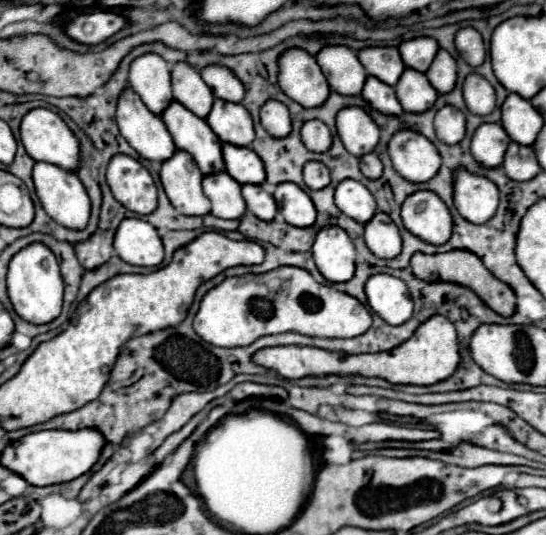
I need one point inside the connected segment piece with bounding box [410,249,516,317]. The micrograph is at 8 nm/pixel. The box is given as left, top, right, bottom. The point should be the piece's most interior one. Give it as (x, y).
(460, 266)

